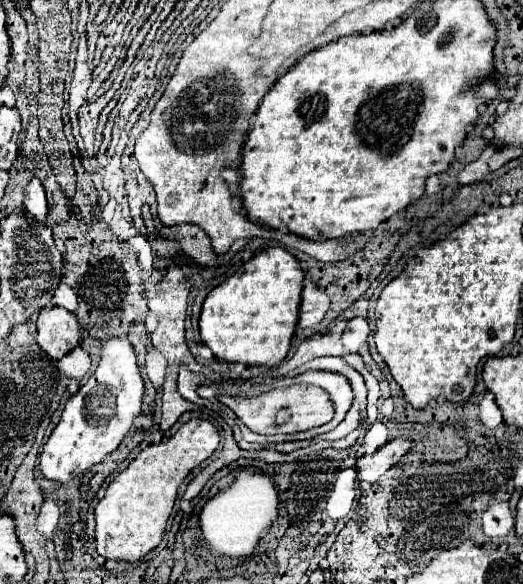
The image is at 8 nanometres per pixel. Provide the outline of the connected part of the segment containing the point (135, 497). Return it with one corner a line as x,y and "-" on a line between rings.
192,418
180,426
172,438
144,448
134,462
110,482
104,498
94,510
96,520
96,552
106,560
138,562
162,542
166,522
184,478
220,444
218,430
200,418

